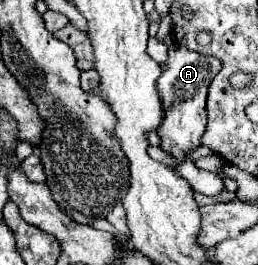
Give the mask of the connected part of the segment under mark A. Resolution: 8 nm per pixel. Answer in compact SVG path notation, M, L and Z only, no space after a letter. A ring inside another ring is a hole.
M171 45L169 57L161 65L163 73L157 81L159 95L165 107L165 119L159 125L157 133L161 137L161 149L171 153L177 161L183 161L185 155L199 145L199 137L205 131L207 125L207 87L213 81L213 77L221 69L221 61L211 55L199 55L195 51L189 51L185 45Z

